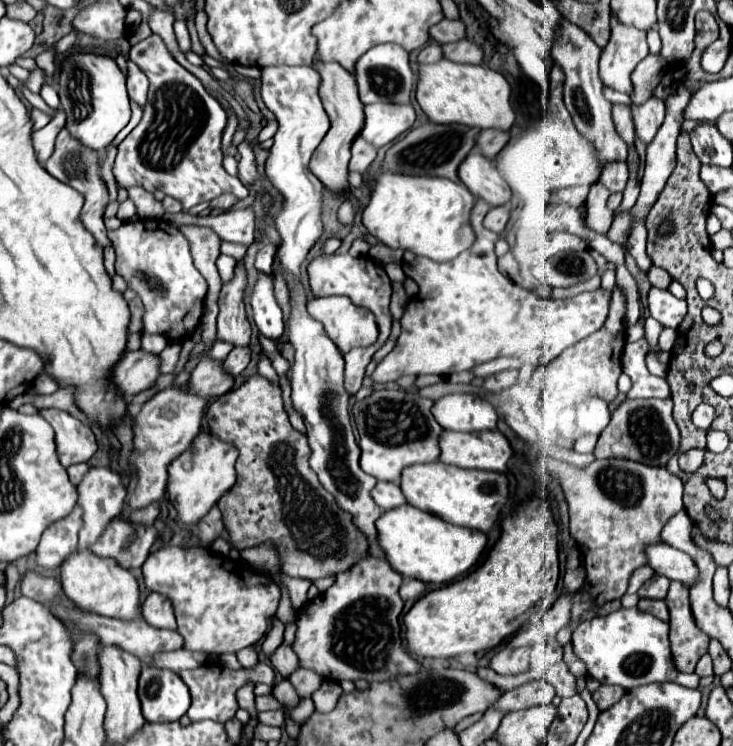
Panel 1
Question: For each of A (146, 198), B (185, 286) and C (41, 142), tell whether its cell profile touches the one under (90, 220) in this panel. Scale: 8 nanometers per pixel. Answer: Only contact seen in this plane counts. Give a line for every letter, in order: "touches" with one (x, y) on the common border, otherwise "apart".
A: apart
B: touches (109, 239)
C: touches (54, 145)

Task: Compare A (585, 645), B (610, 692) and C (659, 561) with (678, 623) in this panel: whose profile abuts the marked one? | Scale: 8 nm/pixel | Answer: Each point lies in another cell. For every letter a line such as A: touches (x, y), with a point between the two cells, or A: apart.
A: touches (672, 653)
B: apart
C: touches (680, 581)

